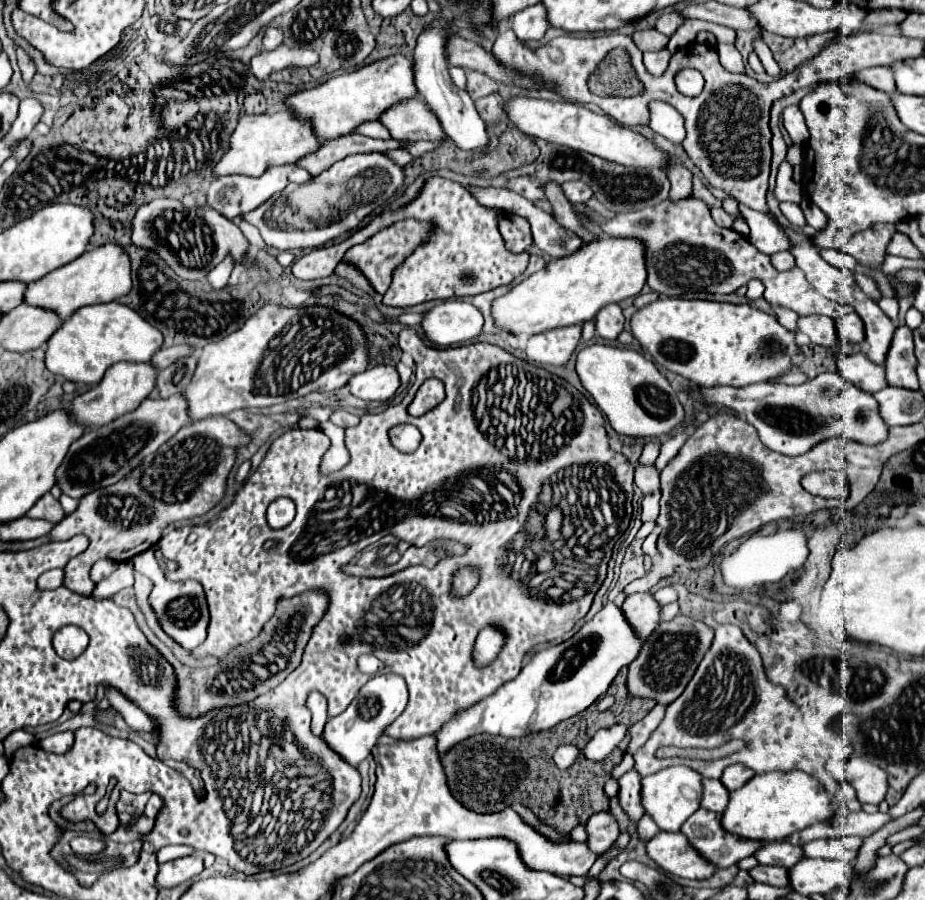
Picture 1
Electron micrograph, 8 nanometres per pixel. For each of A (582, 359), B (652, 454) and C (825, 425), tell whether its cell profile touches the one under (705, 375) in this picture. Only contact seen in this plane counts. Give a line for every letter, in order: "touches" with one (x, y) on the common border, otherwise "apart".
A: touches (644, 352)
B: apart
C: touches (735, 386)

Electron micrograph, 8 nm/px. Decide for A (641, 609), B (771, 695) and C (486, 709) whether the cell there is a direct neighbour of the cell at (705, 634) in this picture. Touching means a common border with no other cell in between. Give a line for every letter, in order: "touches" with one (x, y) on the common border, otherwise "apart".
A: touches (655, 629)
B: touches (695, 670)
C: touches (638, 654)

